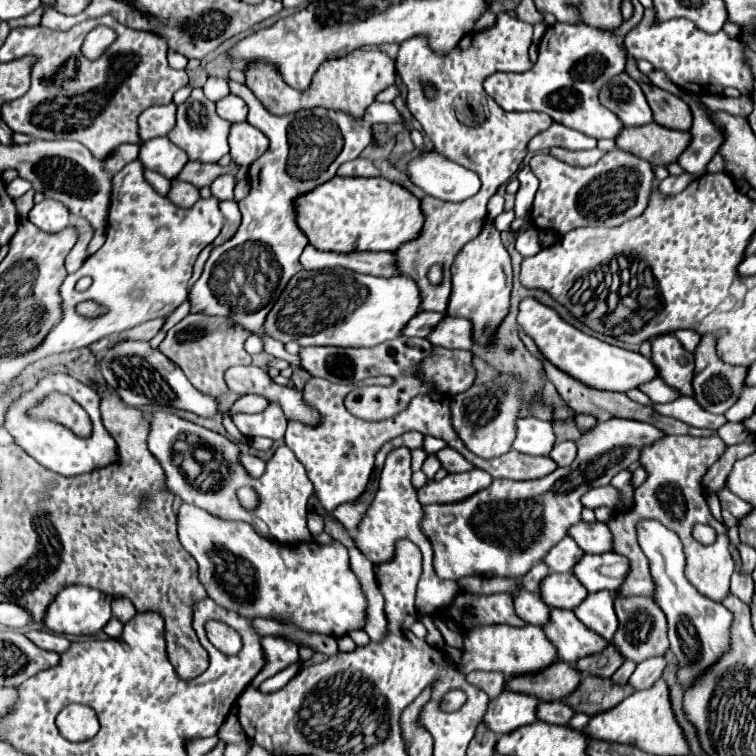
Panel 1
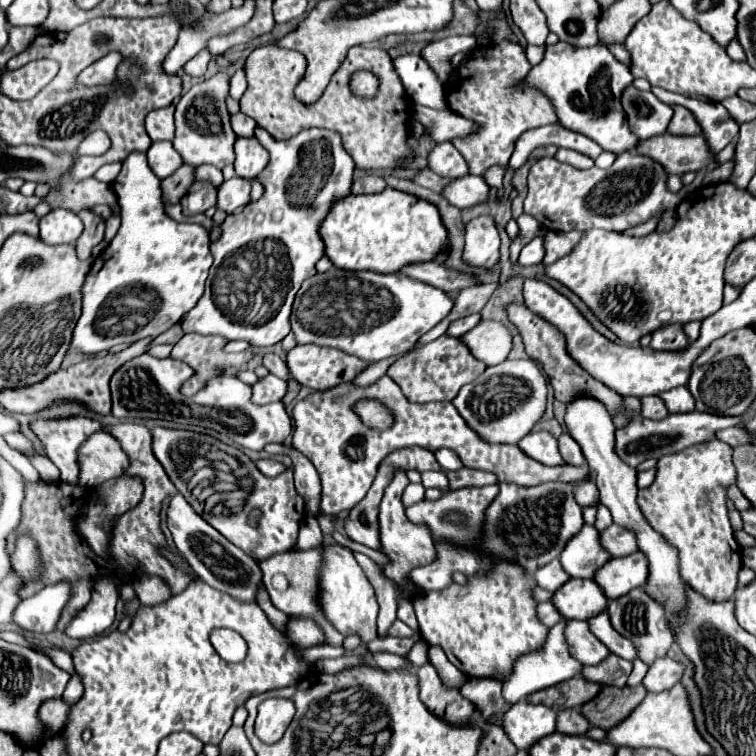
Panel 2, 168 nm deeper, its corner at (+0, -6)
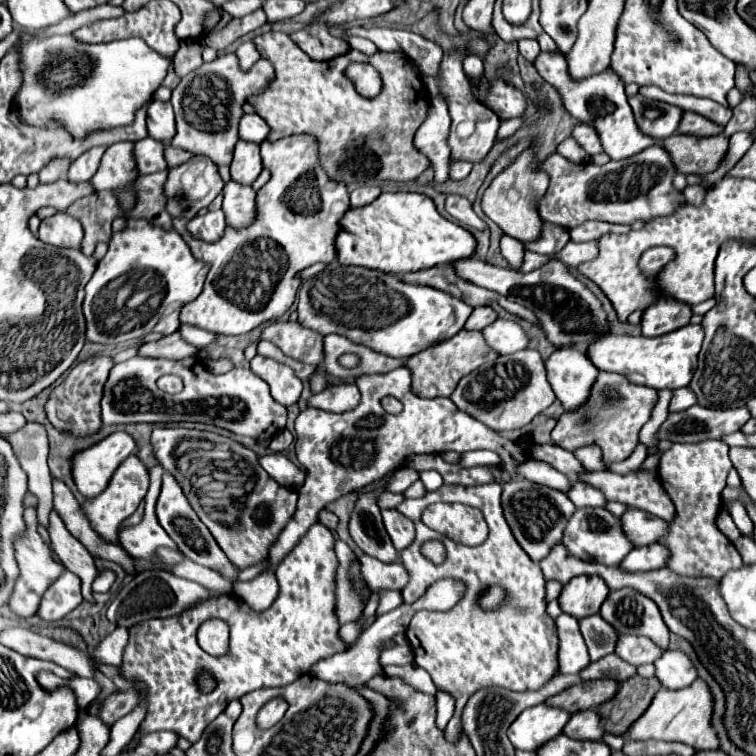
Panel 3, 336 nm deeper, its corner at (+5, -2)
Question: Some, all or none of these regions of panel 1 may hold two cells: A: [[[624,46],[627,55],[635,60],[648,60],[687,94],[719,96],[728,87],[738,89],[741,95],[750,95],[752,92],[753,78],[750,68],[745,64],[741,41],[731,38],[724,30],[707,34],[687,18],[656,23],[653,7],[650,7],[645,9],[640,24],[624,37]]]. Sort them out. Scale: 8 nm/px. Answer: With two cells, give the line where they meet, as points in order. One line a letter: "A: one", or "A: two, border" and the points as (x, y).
A: one

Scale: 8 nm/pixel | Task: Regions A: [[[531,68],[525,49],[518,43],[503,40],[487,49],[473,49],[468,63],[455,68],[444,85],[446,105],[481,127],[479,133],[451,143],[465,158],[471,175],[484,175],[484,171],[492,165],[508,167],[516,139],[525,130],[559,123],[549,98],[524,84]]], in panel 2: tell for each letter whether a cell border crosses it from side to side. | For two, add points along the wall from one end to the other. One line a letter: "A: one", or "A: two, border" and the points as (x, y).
A: one

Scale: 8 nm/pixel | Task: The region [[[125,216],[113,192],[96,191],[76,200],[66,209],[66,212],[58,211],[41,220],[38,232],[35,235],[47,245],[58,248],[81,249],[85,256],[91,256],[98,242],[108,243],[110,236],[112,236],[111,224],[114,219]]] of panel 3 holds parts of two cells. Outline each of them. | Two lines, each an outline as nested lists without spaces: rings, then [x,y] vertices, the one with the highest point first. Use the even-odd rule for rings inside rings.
[[[96,191],[76,200],[66,209],[66,214],[75,217],[84,230],[80,249],[85,256],[91,256],[98,242],[108,243],[112,236],[112,222],[125,217],[117,198],[110,191]]]
[[[58,211],[41,220],[36,237],[47,245],[58,248],[80,249],[84,236],[81,223],[66,212]]]

